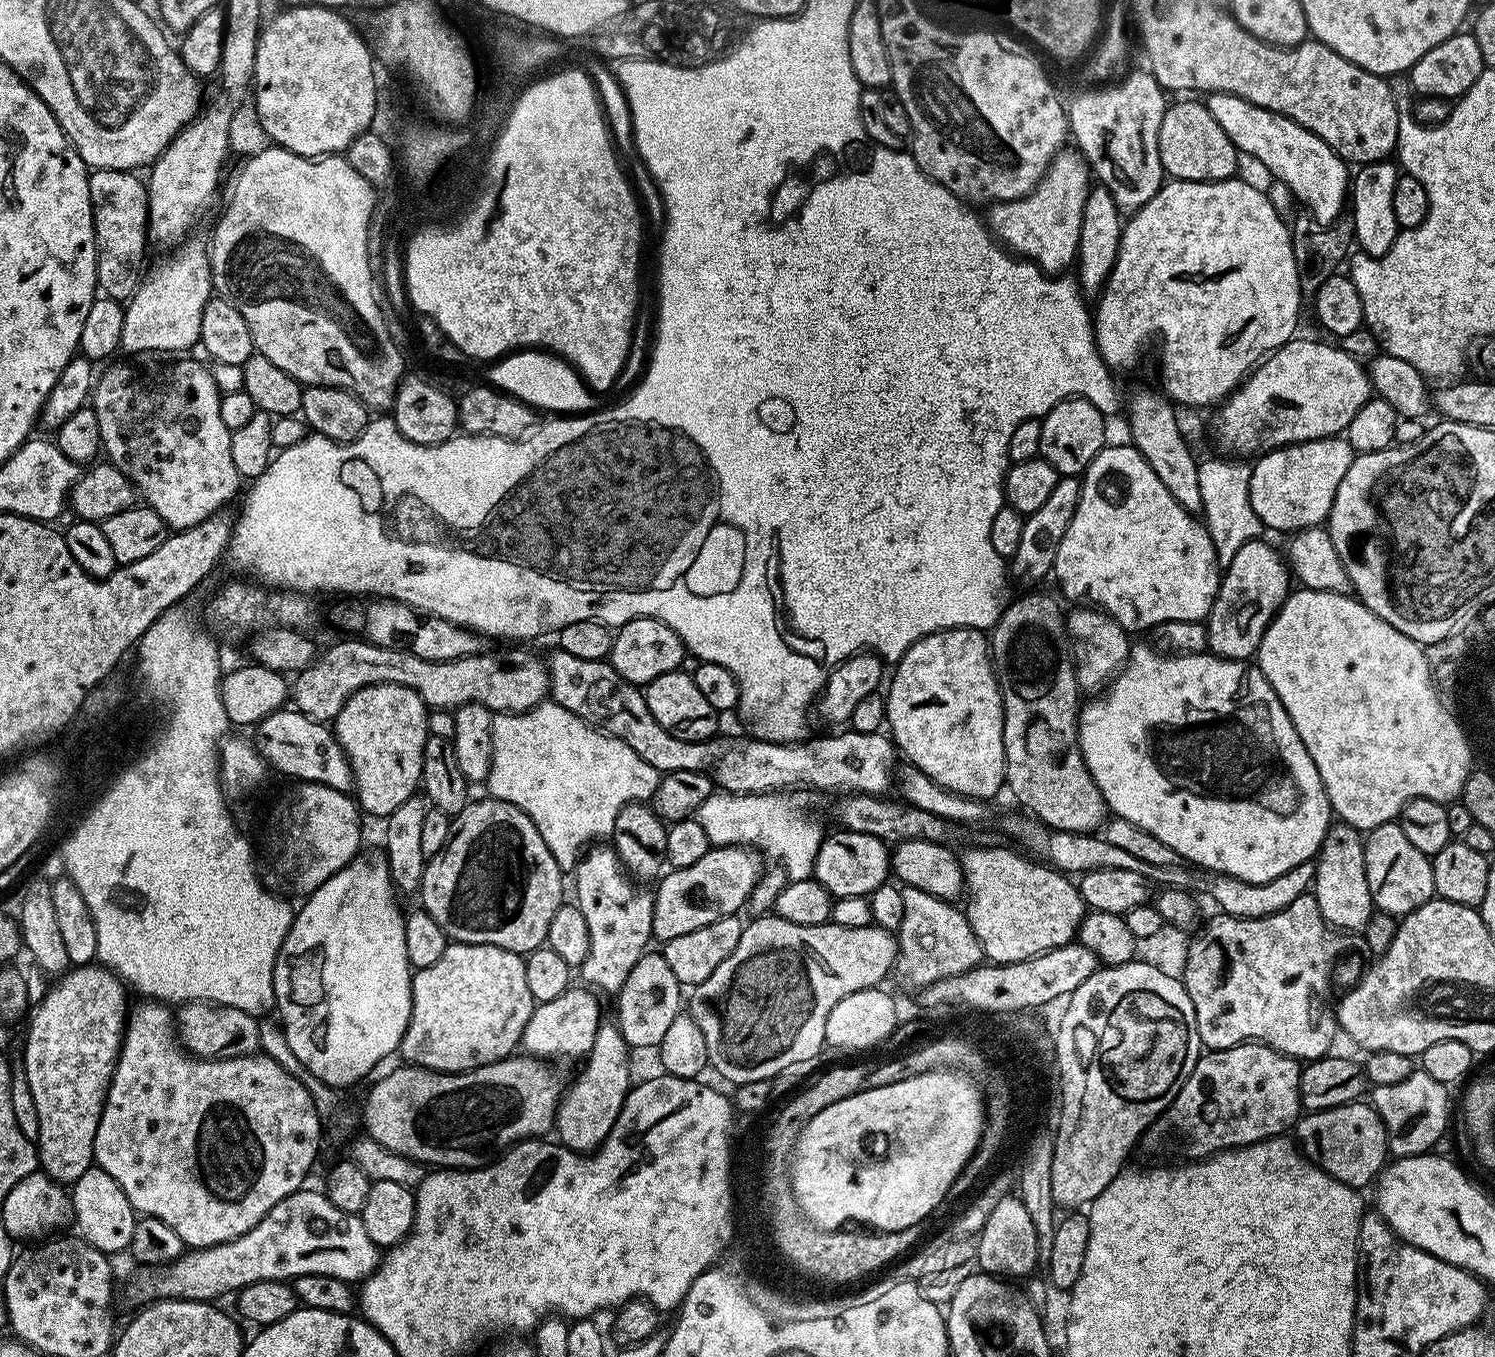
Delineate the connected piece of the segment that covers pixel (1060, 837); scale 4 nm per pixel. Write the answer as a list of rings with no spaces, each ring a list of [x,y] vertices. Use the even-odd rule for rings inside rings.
[[[1020,815],[1024,816],[1004,816],[1001,818],[1000,822],[1004,826],[1005,832],[1018,839],[1026,848],[1024,849],[1025,851],[1029,853],[1034,852],[1032,854],[1035,857],[1047,862],[1051,867],[1065,874],[1073,874],[1072,872],[1083,874],[1094,870],[1132,870],[1151,883],[1155,885],[1160,884],[1158,886],[1182,888],[1184,891],[1197,893],[1208,892],[1215,897],[1223,913],[1228,916],[1246,917],[1252,920],[1276,913],[1278,910],[1282,910],[1288,906],[1290,902],[1294,902],[1294,899],[1305,895],[1311,889],[1316,878],[1316,864],[1313,859],[1299,863],[1294,869],[1287,871],[1286,874],[1279,875],[1278,878],[1271,879],[1270,882],[1260,884],[1247,883],[1242,879],[1236,879],[1233,876],[1222,875],[1220,873],[1208,873],[1203,869],[1197,869],[1181,863],[1175,864],[1174,866],[1155,866],[1151,865],[1150,862],[1142,862],[1142,858],[1134,858],[1134,854],[1130,854],[1127,850],[1122,850],[1120,847],[1112,845],[1111,842],[1106,842],[1103,835],[1089,834],[1087,832],[1058,832],[1049,828],[1047,824],[1040,823],[1039,820],[1033,818],[1031,815]]]

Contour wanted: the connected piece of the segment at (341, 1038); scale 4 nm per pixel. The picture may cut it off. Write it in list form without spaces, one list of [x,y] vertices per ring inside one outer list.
[[[379,851],[372,852],[369,856],[359,854],[353,857],[352,861],[342,869],[338,869],[332,877],[326,878],[324,882],[306,896],[301,908],[293,915],[292,925],[278,950],[278,958],[274,962],[274,994],[276,995],[275,1011],[280,1012],[278,1017],[286,1034],[286,1042],[290,1050],[314,1074],[314,1078],[320,1078],[332,1089],[341,1090],[348,1088],[351,1084],[359,1082],[363,1076],[368,1076],[391,1052],[399,1049],[400,1042],[408,1029],[410,1014],[412,1013],[412,978],[414,969],[412,963],[406,958],[406,930],[404,929],[405,913],[400,912],[396,905],[398,893],[392,882],[392,875],[388,869],[387,859]]]

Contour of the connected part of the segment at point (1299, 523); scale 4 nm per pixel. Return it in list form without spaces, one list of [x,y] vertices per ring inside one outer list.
[[[1343,435],[1288,444],[1273,452],[1263,453],[1251,465],[1249,486],[1250,506],[1263,527],[1295,534],[1305,528],[1323,525],[1334,506],[1334,494],[1338,494],[1338,486],[1342,478],[1346,478],[1346,470],[1350,470],[1353,455]]]

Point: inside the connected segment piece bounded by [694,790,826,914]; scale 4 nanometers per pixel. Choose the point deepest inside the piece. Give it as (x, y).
(776, 824)

